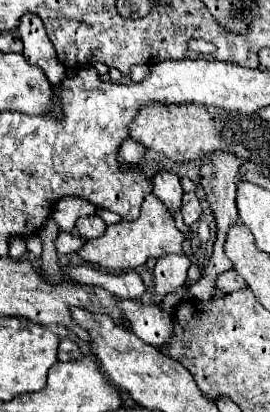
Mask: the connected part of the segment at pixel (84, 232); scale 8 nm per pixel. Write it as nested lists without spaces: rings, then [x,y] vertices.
[[[89,215],[89,217],[77,219],[77,231],[85,239],[101,237],[105,233],[105,229],[107,229],[107,225],[105,225],[105,221],[99,215]]]

